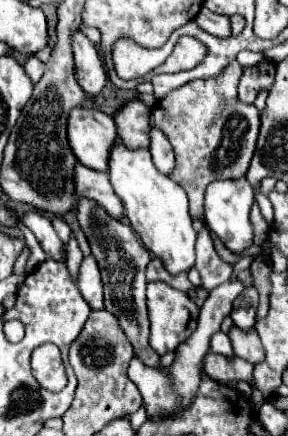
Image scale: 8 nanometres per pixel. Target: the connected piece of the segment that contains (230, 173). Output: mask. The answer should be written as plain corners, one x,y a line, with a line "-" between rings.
232,62
220,78
216,80
194,80
188,82
176,90
172,90
164,100
156,102
156,112
152,112
152,120
156,120
156,124
160,124
160,128
164,128
164,134
168,136
174,154
176,154
176,168
172,170
170,178
180,184
190,200
190,216
202,220
202,224
208,228
206,220
204,220
204,192
208,188
208,184
216,182
216,180
238,180
244,178
254,154
254,146
256,146
256,136
258,136
258,128
260,128
260,112
256,110
256,106
246,106
240,104
236,88
238,82
242,78
242,66
238,62

